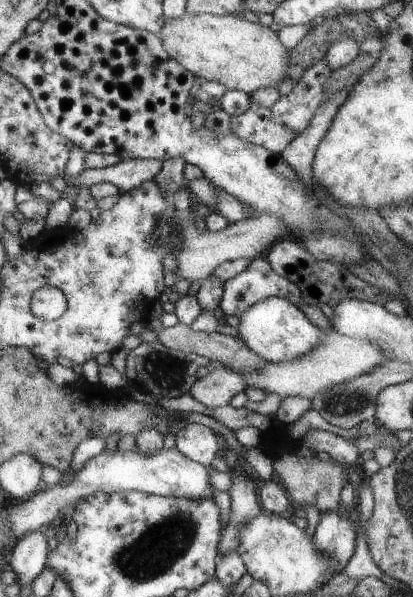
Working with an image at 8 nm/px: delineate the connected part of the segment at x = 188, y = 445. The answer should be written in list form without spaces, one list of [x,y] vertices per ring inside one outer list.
[[[193,423],[182,427],[175,436],[175,447],[184,456],[198,464],[211,466],[220,445],[220,438],[214,430],[203,424]]]

